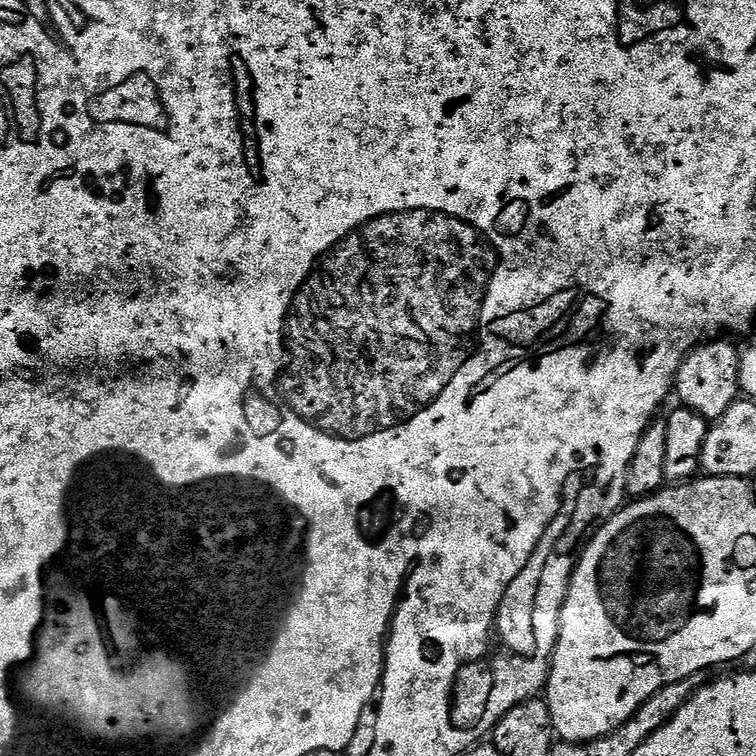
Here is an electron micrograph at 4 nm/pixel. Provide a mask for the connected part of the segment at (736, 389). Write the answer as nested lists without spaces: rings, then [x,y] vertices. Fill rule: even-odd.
[[[707,340],[693,347],[684,357],[676,375],[674,396],[675,399],[680,399],[677,401],[683,407],[702,414],[710,422],[715,422],[722,414],[726,414],[726,410],[730,410],[732,403],[741,395],[740,357],[742,352],[728,340]]]

